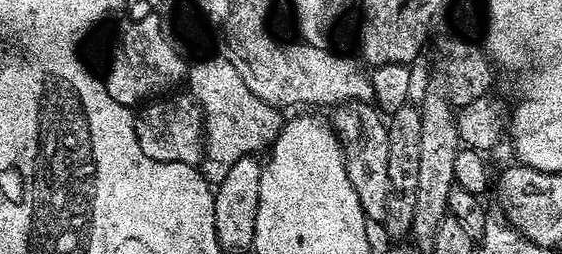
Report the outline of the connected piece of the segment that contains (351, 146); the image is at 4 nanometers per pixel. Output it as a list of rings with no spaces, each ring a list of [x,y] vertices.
[[[372,102],[347,103],[336,108],[337,116],[331,119],[337,138],[341,140],[341,152],[345,155],[345,168],[359,193],[366,220],[377,225],[384,224],[389,200],[387,177],[387,123],[382,112]]]

